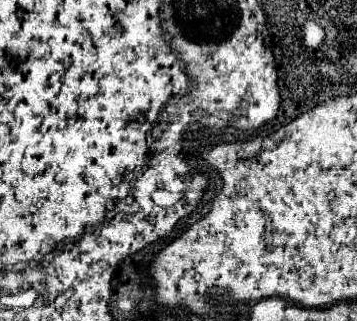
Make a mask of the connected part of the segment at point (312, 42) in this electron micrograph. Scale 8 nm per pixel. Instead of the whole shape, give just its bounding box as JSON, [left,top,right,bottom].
[301,19,325,51]

